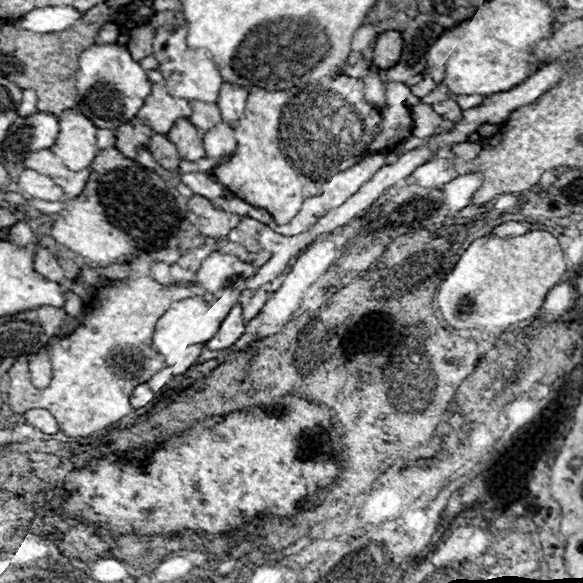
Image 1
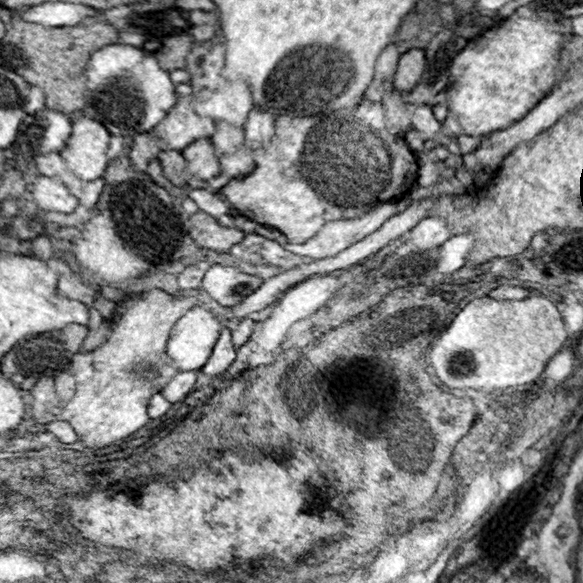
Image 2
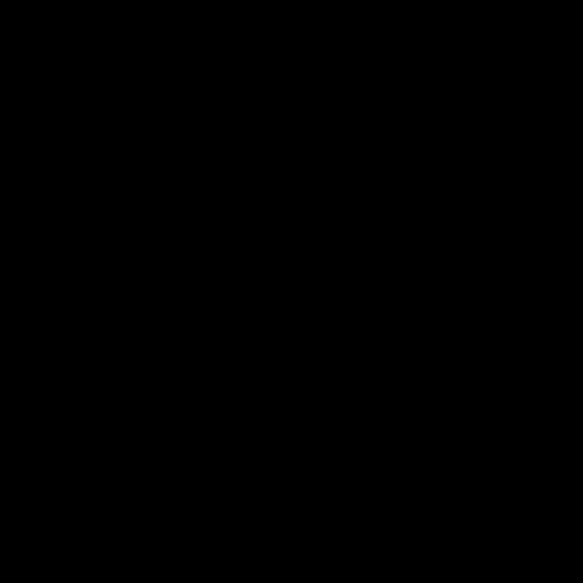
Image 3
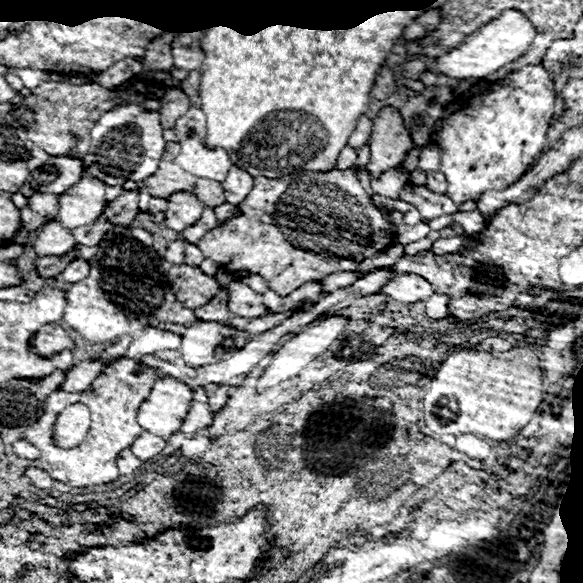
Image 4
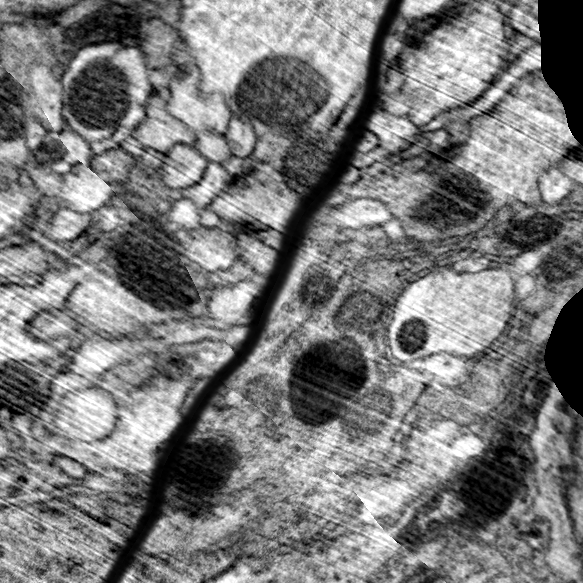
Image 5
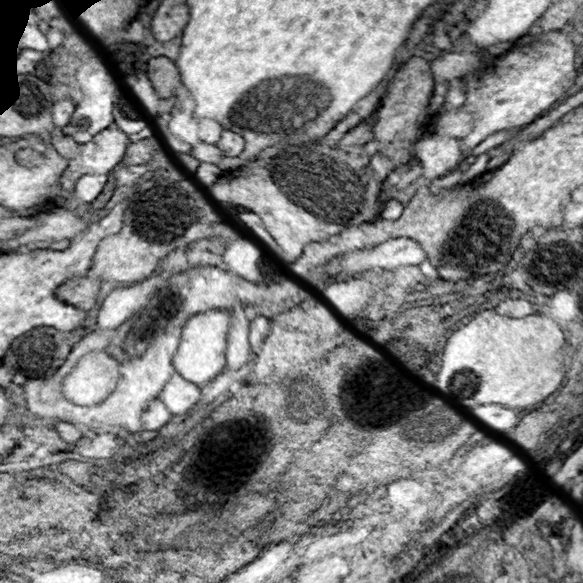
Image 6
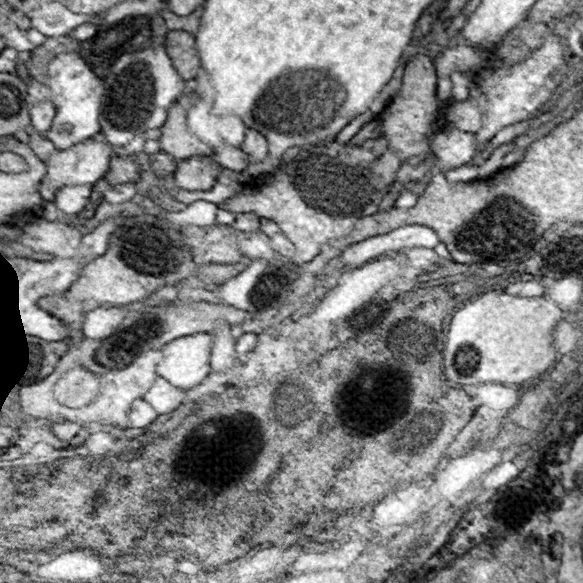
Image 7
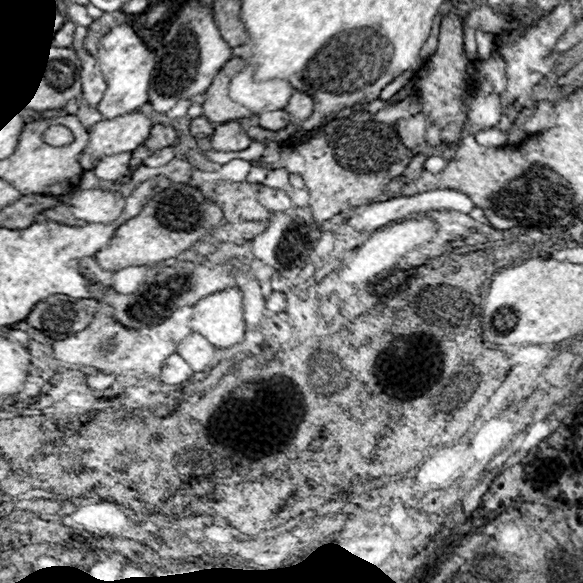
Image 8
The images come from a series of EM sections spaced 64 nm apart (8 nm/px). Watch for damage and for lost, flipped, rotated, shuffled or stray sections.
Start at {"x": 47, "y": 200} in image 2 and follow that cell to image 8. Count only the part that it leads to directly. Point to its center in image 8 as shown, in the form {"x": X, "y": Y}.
{"x": 116, "y": 168}

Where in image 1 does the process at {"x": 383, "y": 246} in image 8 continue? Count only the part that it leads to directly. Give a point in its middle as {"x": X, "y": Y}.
{"x": 307, "y": 270}

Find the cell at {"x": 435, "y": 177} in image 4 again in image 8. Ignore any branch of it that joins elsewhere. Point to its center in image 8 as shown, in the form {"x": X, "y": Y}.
{"x": 495, "y": 68}

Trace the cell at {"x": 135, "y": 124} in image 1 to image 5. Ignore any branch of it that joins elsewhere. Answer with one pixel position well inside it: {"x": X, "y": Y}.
{"x": 112, "y": 167}

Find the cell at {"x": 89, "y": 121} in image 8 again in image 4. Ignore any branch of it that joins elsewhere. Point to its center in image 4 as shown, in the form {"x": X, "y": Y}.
{"x": 47, "y": 205}

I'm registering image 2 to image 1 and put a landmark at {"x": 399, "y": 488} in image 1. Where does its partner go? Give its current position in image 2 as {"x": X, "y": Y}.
{"x": 404, "y": 551}

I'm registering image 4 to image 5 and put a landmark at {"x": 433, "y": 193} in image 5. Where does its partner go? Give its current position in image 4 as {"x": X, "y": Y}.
{"x": 465, "y": 273}

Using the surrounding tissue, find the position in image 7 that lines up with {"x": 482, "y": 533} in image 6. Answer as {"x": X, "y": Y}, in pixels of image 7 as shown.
{"x": 472, "y": 553}

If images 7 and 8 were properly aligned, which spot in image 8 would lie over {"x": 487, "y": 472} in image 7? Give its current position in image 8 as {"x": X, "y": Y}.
{"x": 518, "y": 433}

